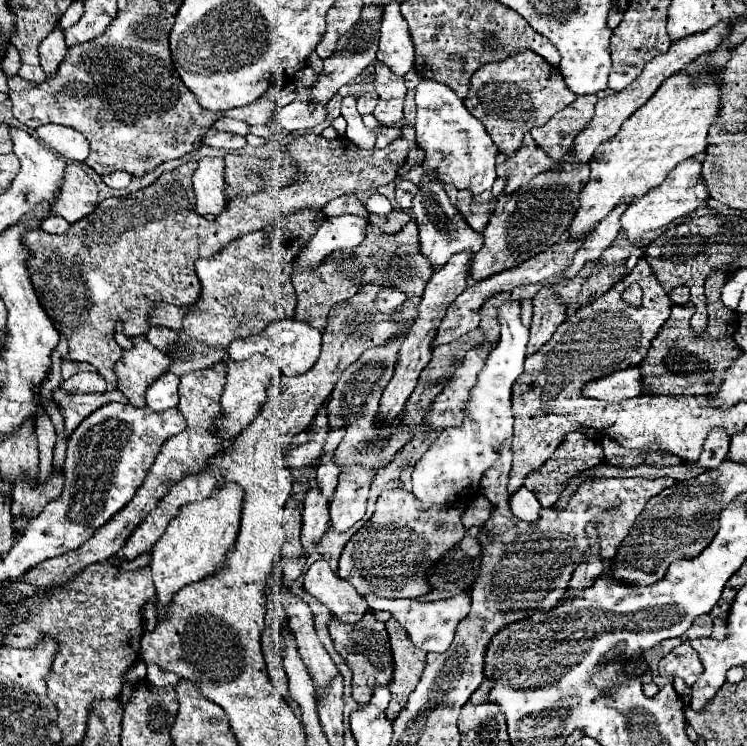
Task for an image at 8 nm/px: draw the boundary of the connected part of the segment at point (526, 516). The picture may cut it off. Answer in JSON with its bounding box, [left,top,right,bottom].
[509,487,541,523]

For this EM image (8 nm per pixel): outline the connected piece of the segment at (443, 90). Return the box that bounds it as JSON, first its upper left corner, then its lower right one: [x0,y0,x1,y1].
[415,79,499,195]

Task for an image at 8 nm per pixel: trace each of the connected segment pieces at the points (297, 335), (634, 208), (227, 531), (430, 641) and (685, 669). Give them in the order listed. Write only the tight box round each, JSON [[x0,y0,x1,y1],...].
[[229,319,321,375],[619,159,711,243],[151,481,243,615],[375,587,471,651],[657,639,703,687]]

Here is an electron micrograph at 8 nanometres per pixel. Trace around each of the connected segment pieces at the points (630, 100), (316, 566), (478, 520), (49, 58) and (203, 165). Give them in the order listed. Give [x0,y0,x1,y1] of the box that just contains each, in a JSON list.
[[571,23,731,165],[305,561,367,623],[461,495,493,527],[39,27,67,75],[192,157,227,215]]

